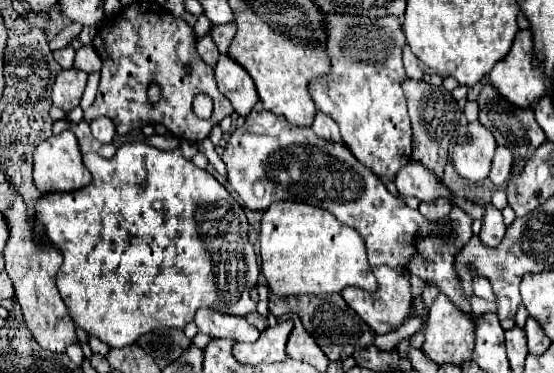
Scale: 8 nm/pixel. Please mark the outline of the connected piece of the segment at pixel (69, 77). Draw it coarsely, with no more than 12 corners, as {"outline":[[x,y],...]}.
{"outline":[[61,70],[53,86],[53,106],[79,106],[87,74]]}

